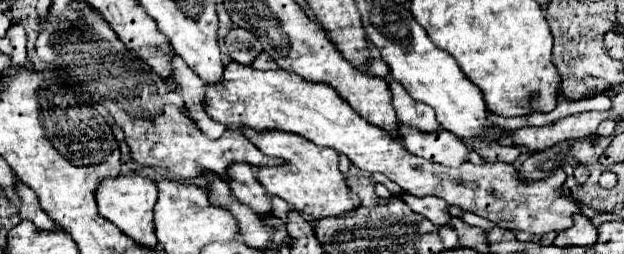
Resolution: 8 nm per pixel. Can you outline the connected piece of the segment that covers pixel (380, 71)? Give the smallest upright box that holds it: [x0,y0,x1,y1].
[367,58,389,78]

